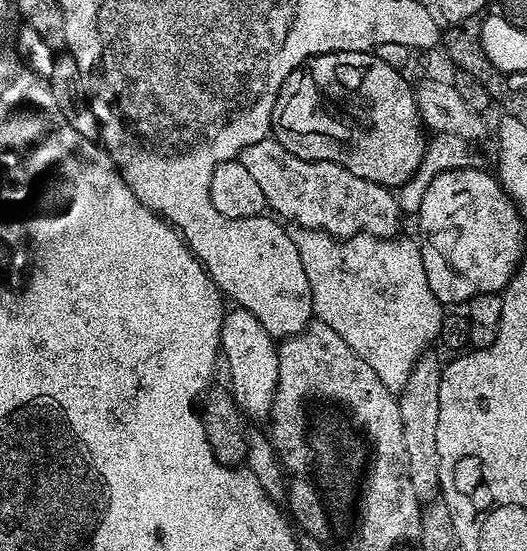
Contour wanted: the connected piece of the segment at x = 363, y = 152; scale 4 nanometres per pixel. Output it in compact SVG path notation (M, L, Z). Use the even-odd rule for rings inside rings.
M334 51L324 55L312 55L302 69L291 71L289 77L285 77L285 81L277 93L277 101L273 105L271 135L282 147L289 149L289 153L293 153L297 157L339 163L345 169L349 169L349 173L357 173L357 177L365 177L365 181L373 181L377 185L388 189L400 187L409 177L413 177L417 165L421 165L421 157L425 146L425 128L419 117L415 92L412 84L407 84L401 76L403 75L398 70L385 64L371 51Z

